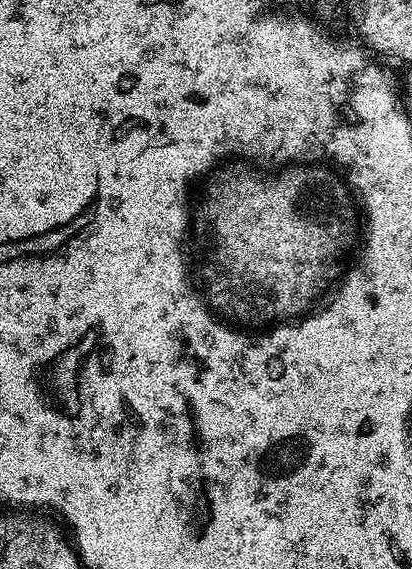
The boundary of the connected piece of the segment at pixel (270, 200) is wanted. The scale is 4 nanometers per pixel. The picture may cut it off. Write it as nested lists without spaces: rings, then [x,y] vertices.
[[[301,162],[295,166],[285,167],[281,171],[284,173],[277,180],[271,180],[268,176],[260,177],[256,172],[224,172],[221,176],[213,175],[207,181],[207,183],[209,182],[208,197],[204,200],[204,208],[208,211],[209,222],[212,223],[212,253],[208,256],[208,260],[212,265],[204,272],[202,295],[208,307],[212,309],[217,317],[223,318],[236,326],[247,326],[252,330],[260,330],[265,326],[275,326],[281,322],[291,322],[305,315],[317,303],[316,295],[320,291],[323,293],[329,287],[328,279],[332,276],[332,267],[335,266],[336,260],[342,259],[348,251],[351,253],[357,243],[358,212],[350,199],[350,192],[345,181],[331,167],[328,167],[329,169],[320,167],[328,166],[321,166],[316,162]]]

